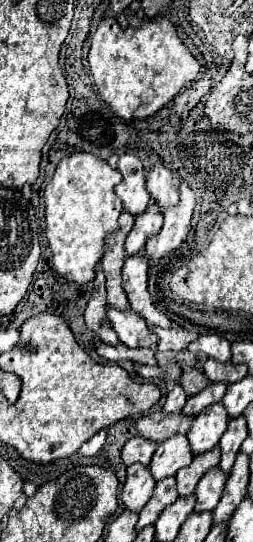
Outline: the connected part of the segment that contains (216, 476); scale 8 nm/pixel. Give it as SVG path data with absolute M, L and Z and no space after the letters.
M219 465L213 467L211 471L207 471L201 477L201 481L197 485L197 491L195 491L195 495L197 495L195 513L203 513L203 511L215 509L215 505L221 499L225 481L227 481L227 475L223 475L223 471L219 471Z

